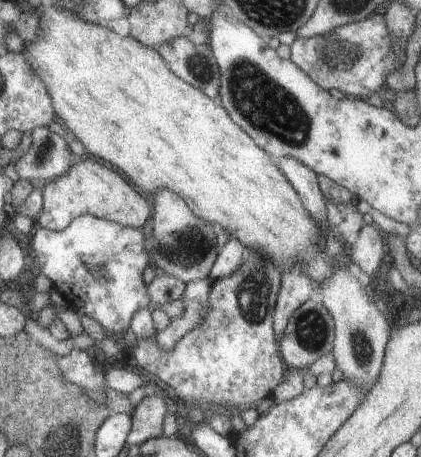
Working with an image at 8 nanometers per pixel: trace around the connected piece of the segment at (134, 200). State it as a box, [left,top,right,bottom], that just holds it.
[34,158,152,232]

